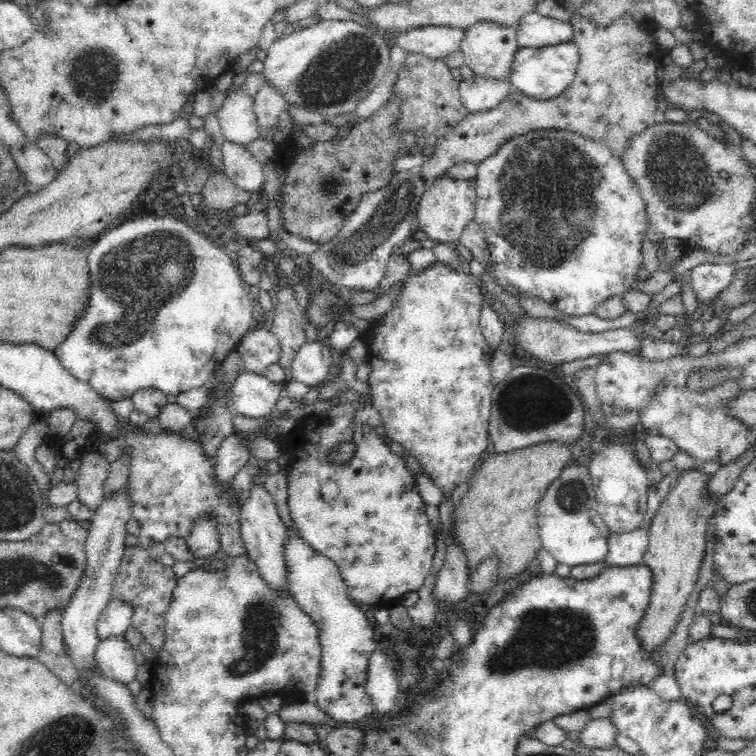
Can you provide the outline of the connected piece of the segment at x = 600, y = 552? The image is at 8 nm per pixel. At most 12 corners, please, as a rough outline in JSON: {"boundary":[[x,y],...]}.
{"boundary":[[586,463],[569,464],[537,509],[557,564],[607,561],[611,532]]}

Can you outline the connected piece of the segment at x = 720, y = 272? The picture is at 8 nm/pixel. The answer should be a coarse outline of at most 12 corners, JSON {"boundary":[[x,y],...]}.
{"boundary":[[704,262],[687,272],[698,302],[724,290],[732,263]]}

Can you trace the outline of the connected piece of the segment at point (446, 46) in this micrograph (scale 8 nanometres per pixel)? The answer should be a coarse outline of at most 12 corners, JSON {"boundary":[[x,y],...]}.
{"boundary":[[424,26],[400,33],[407,52],[441,60],[461,49],[465,32]]}

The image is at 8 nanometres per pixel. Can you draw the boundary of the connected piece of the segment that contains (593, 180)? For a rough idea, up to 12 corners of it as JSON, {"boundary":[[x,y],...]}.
{"boundary":[[577,133],[478,164],[488,273],[586,316],[634,289],[622,160]]}

